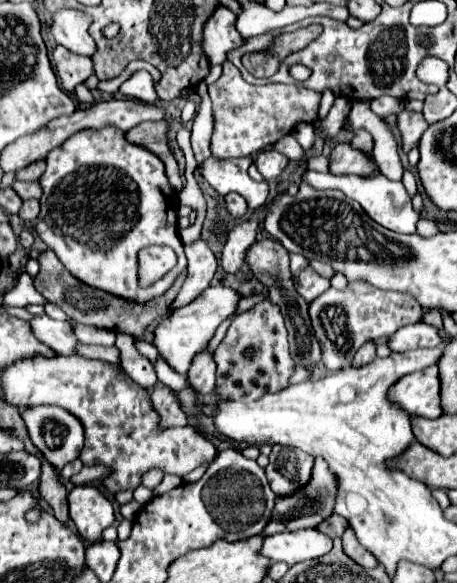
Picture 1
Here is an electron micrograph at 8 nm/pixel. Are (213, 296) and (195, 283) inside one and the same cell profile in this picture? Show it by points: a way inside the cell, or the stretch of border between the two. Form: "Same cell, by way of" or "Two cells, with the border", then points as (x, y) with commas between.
Two cells, with the border (170, 311), (179, 309), (180, 307), (187, 305), (189, 302), (194, 301), (194, 299), (196, 299), (198, 295), (201, 295), (214, 282)

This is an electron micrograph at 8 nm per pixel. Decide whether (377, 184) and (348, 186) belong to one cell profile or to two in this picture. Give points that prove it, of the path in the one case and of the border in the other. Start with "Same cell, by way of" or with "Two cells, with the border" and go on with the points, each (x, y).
Same cell, by way of (362, 189)

